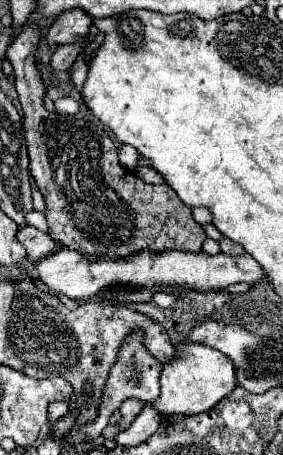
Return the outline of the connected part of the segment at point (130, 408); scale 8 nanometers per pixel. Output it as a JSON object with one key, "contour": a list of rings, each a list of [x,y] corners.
{"contour":[[[127,400],[127,402],[123,402],[123,406],[119,408],[119,412],[121,412],[121,416],[123,416],[125,428],[129,428],[129,426],[133,424],[133,420],[135,420],[137,414],[143,410],[143,406],[145,406],[145,402],[141,402],[141,400]]]}

